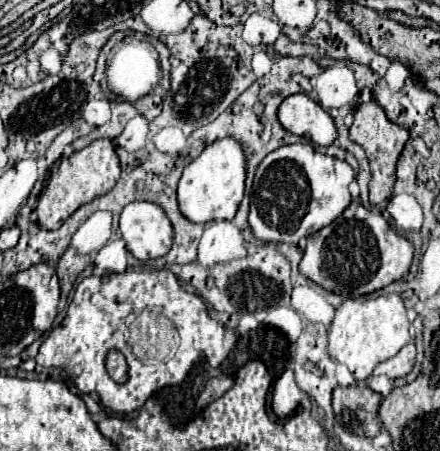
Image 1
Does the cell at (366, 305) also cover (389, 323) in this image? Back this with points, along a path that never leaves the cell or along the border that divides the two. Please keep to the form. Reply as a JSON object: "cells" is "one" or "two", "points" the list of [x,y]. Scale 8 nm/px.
{"cells":"one","points":[[375,316]]}

